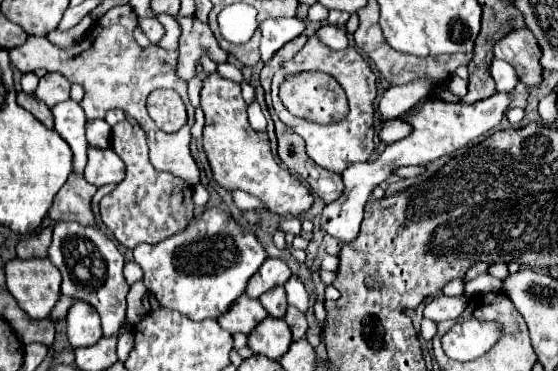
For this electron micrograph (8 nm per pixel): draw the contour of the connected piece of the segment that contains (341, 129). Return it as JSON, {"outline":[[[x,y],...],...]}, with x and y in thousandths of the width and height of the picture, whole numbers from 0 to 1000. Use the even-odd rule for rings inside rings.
{"outline":[[[559,94],[548,111],[548,121],[516,170],[509,170],[509,181],[487,213],[487,283],[491,283],[491,299],[498,305],[498,321],[509,337],[516,337],[520,348],[527,348],[548,380],[548,412],[559,434],[566,434],[573,450],[599,461],[599,466],[613,466],[631,439],[659,434],[663,412],[670,407],[670,380],[667,380],[670,305],[674,305],[670,272],[674,272],[674,218],[670,218],[670,197],[667,197],[663,175],[656,170],[656,159],[634,127],[620,127],[613,137],[595,137],[584,121],[577,121],[566,94]],[[548,191],[581,191],[581,197],[595,202],[616,235],[616,245],[624,256],[624,278],[627,278],[627,305],[613,332],[563,337],[563,332],[548,332],[545,321],[534,321],[513,299],[513,288],[505,283],[505,272],[498,261],[502,229],[520,202],[534,202],[534,197],[548,197]]]}

